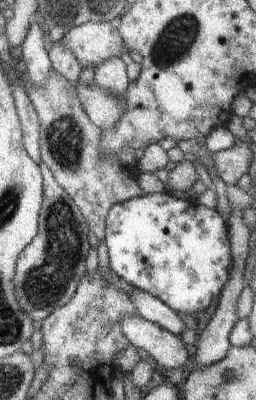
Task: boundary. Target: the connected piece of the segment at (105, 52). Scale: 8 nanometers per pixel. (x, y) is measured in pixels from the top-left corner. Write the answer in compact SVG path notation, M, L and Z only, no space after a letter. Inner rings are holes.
M87 22L73 27L60 39L59 43L75 56L82 70L86 67L96 70L109 58L120 58L123 51L129 52L118 29L111 26L109 22Z

